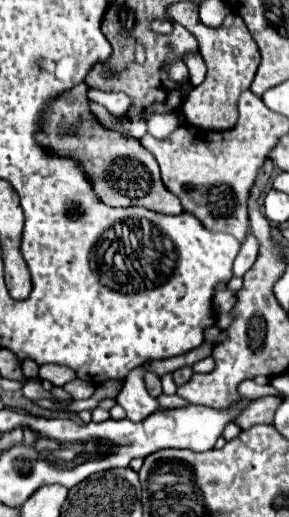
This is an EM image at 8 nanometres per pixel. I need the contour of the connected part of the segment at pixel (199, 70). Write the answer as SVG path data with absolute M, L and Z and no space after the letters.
M190 52L188 56L184 56L182 60L188 70L190 70L190 84L192 86L198 86L202 80L204 80L204 74L206 74L206 66L204 66L204 60L198 52Z

